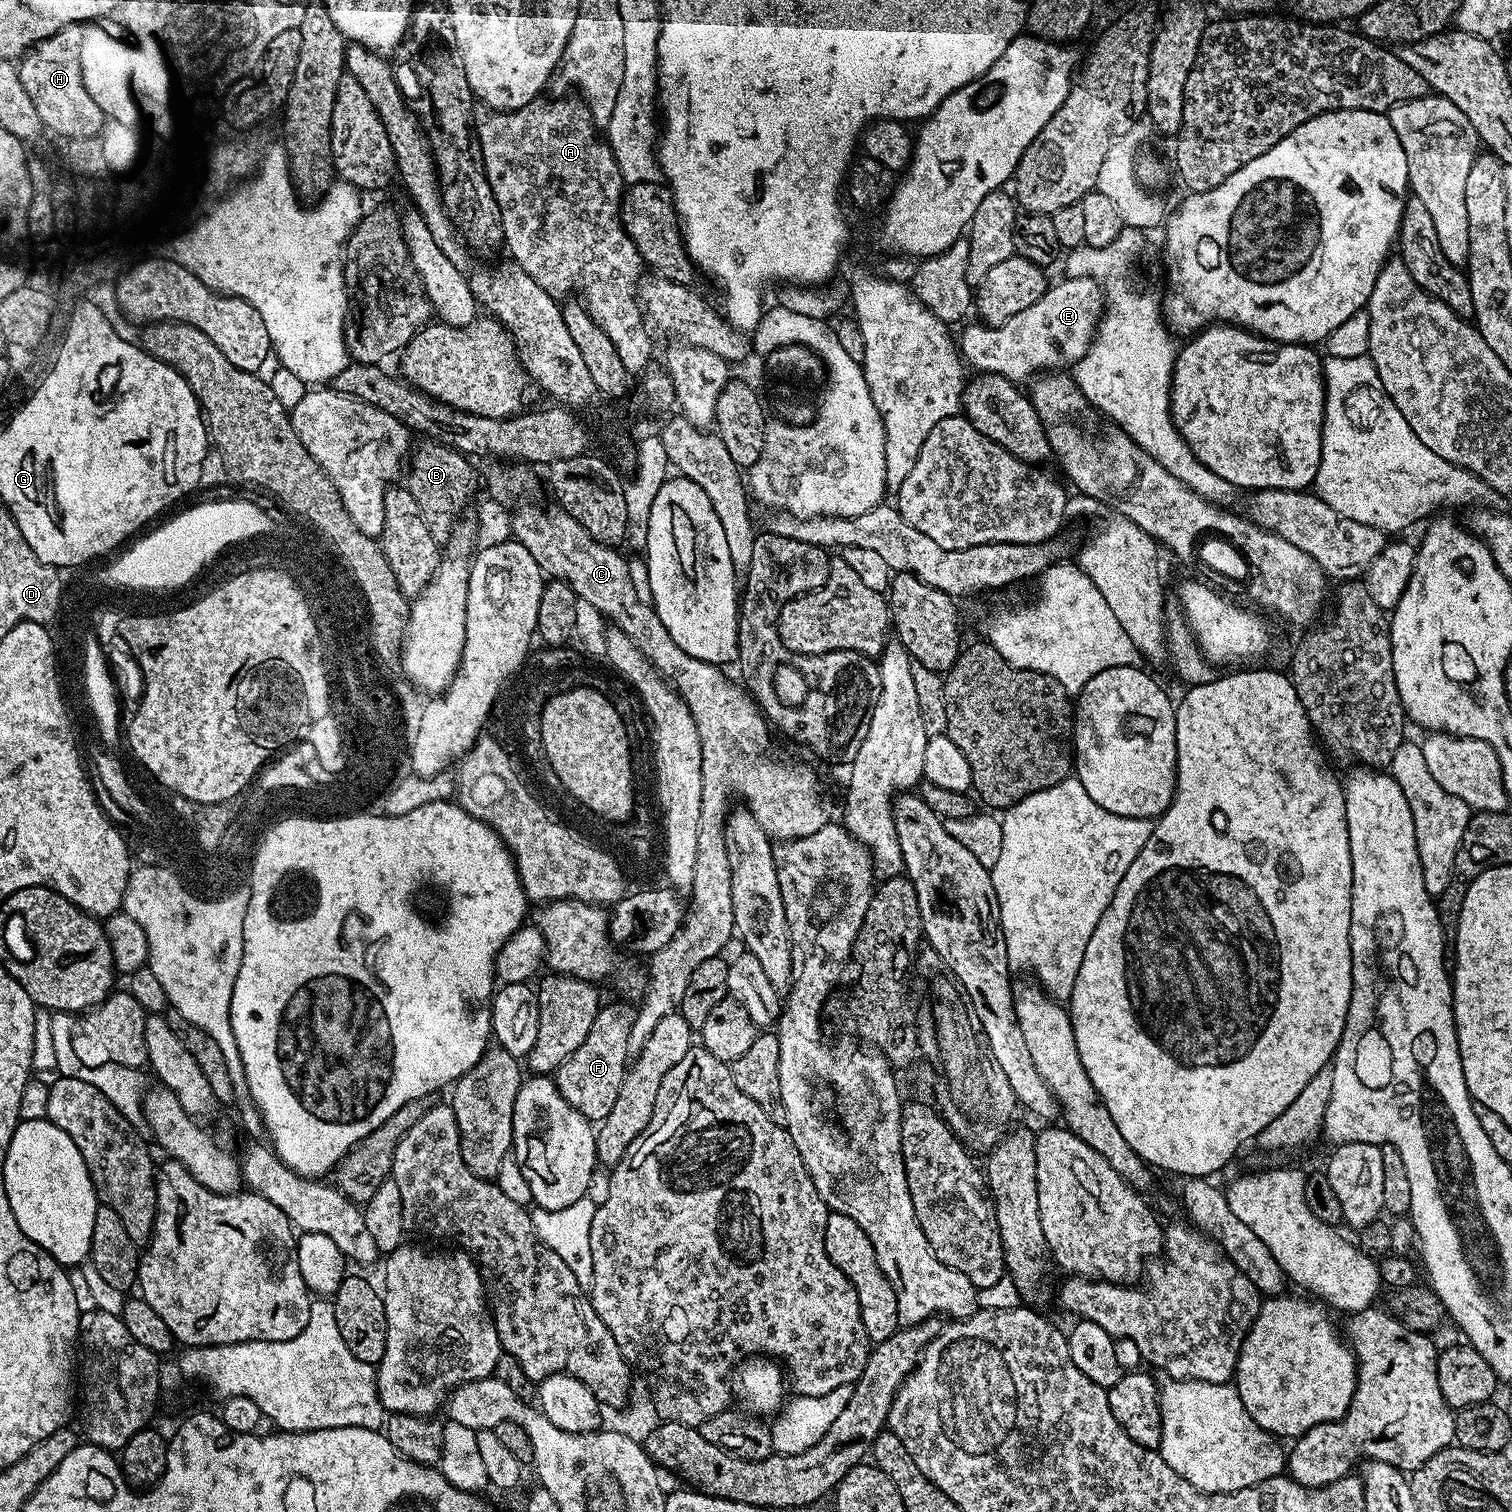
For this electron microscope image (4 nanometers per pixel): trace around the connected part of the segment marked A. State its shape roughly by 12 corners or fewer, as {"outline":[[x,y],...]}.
{"outline":[[587,103],[485,111],[509,257],[647,368],[646,265]]}

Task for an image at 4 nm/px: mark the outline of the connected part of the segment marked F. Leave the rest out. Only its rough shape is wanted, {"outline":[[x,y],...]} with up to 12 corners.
{"outline":[[605,1003],[554,1073],[602,1121],[622,1090],[637,1005]]}

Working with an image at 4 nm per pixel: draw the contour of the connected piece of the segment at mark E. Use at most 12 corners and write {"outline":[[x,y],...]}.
{"outline":[[1068,276],[1034,306],[958,336],[969,369],[1027,381],[1096,337],[1098,285]]}

